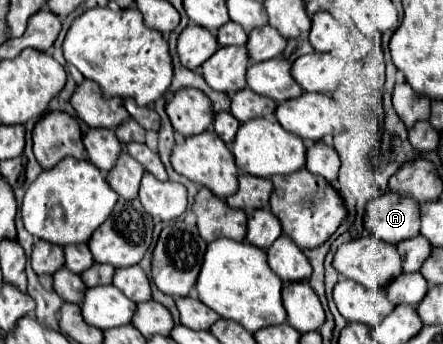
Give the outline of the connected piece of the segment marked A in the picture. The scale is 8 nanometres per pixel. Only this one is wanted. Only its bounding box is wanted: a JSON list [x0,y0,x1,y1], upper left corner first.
[365,193,419,245]

